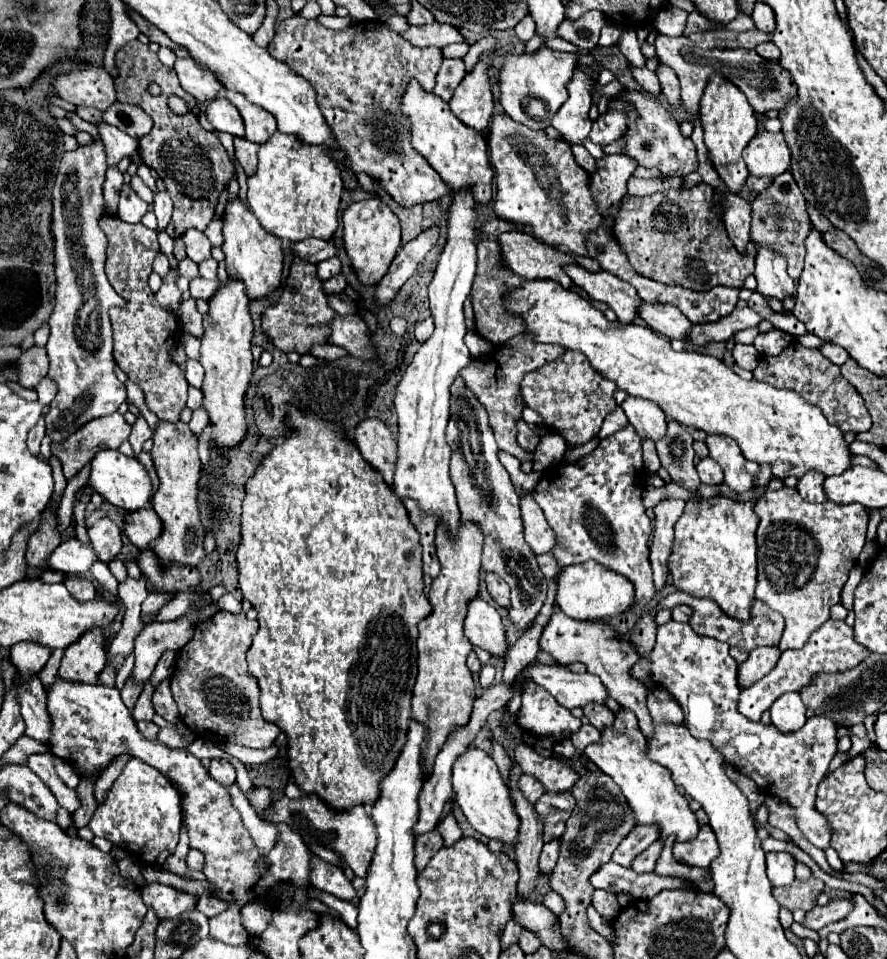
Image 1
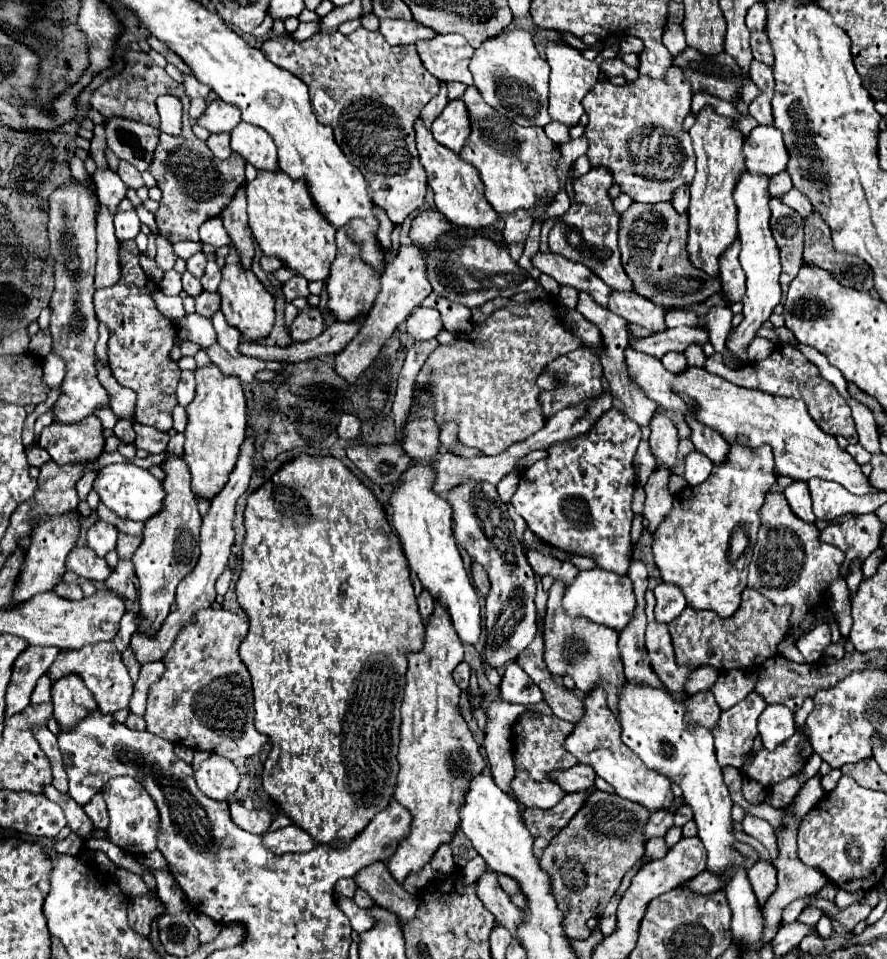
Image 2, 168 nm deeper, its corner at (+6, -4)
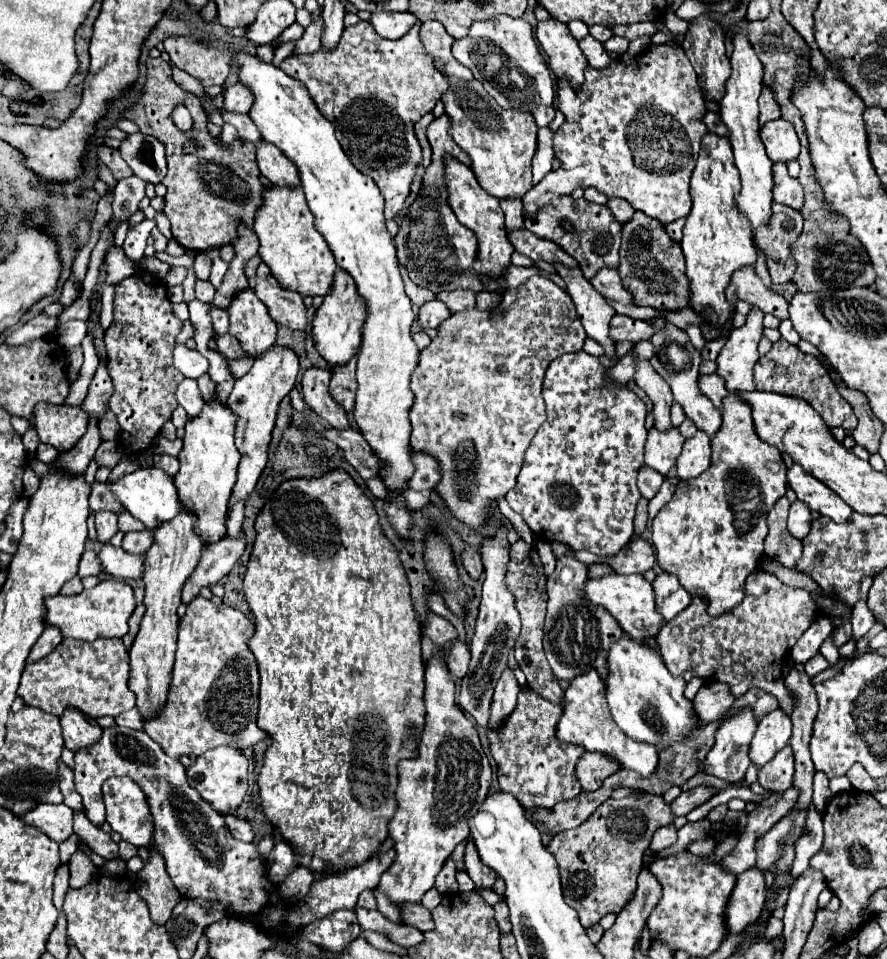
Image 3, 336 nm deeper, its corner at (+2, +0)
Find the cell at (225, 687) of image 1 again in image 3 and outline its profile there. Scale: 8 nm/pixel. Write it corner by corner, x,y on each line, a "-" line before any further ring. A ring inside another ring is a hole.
194,598
190,604
188,604
188,610
184,614
184,618
180,618
180,626
178,626
178,650
176,650
176,662
174,662
174,668
172,668
172,680
170,680
170,686
168,686
168,698
164,702
164,706
156,712
156,716
152,716
150,720
144,722
144,732
148,736
152,736
152,740
156,740
164,752
168,752
168,756
172,758
180,758
182,754
188,754
188,756
202,756
206,750
210,748
218,748
218,746
230,746
230,748
236,748
236,750
244,750
244,748
252,748
256,746
258,742
262,742
266,738
266,732
260,730
256,726
256,714
258,714
258,668
256,668
256,660
252,656
252,652
248,650
248,638
254,634
254,622
242,614
240,610
234,610
230,606
216,606
212,604
210,600
206,598

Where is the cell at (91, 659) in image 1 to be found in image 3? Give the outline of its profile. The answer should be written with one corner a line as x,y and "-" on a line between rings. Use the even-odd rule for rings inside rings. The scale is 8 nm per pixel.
66,708
64,714
60,716
60,724
64,734
64,744
72,752
76,752
76,748
84,748
84,744
92,744
92,740
98,740
102,732
96,720
92,720
90,716
82,714
76,708

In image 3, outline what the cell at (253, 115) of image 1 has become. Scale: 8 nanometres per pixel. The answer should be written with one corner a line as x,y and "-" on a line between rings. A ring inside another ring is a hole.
256,140
256,162
260,172
278,186
300,186
300,178
296,176
296,166
270,142

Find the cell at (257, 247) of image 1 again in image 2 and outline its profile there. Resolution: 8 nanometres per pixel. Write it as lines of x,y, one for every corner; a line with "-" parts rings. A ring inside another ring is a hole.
230,250
226,258
226,266
222,268
222,282
218,286
218,294
222,296
222,314
226,322
240,330
240,334
250,342
260,342
270,336
274,326
274,296
270,296
264,286
258,282
254,272
244,272
236,250

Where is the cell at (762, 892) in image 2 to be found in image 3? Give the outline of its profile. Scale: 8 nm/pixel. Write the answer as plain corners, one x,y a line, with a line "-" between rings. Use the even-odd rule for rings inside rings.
750,868
738,876
732,900
728,900
728,922
732,924
732,934
740,932
744,924
752,924
760,916
766,902
766,882
760,868

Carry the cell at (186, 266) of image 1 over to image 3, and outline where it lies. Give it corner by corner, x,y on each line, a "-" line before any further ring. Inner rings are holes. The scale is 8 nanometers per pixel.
196,280
196,298
200,300
200,302
212,302
214,300
214,288
212,288
212,284
208,282
208,280

